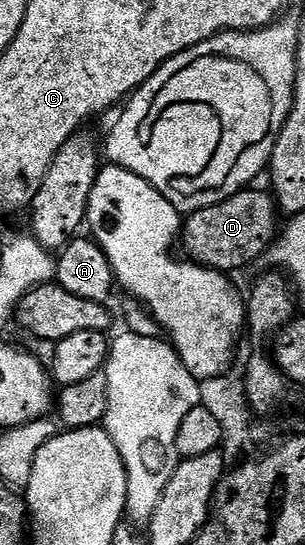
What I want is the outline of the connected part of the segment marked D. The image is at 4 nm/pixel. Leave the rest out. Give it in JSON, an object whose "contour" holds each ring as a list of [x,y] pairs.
{"contour":[[[254,190],[238,191],[216,205],[189,212],[185,216],[180,243],[181,246],[186,246],[186,251],[190,254],[187,256],[193,262],[211,267],[214,271],[235,273],[241,267],[248,266],[253,259],[261,260],[265,256],[270,250],[270,244],[279,234],[280,211],[269,190]]]}

